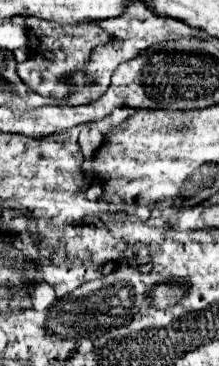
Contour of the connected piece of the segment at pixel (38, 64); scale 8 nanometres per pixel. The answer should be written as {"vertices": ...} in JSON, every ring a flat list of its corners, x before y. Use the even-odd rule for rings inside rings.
{"vertices":[[28,18,26,28,28,28,30,58,24,62,24,66,20,64,16,66,18,76,32,90,40,92,42,96,54,96,54,98,64,98,68,94,66,78,88,62,90,50,110,40,110,36,94,22,86,26,58,26,54,22,42,22,38,18]]}

